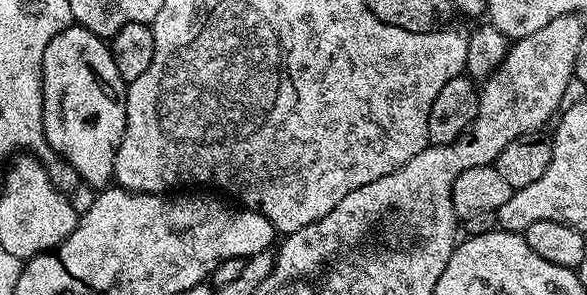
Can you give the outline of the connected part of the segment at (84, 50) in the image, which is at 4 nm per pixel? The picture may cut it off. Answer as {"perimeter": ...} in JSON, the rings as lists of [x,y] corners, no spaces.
{"perimeter":[[[81,24],[67,25],[59,34],[51,37],[48,48],[44,48],[44,64],[42,65],[42,133],[44,135],[45,145],[51,146],[53,153],[62,158],[72,168],[76,168],[79,179],[93,188],[106,188],[111,185],[114,178],[114,161],[118,145],[122,142],[122,137],[126,134],[126,104],[124,101],[124,83],[120,72],[116,68],[116,60],[110,54],[109,45],[103,39],[97,38],[96,35],[88,28]]]}

